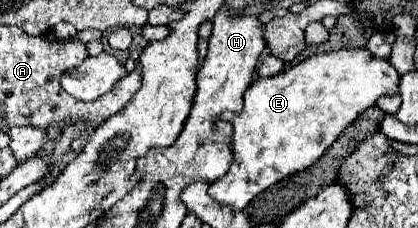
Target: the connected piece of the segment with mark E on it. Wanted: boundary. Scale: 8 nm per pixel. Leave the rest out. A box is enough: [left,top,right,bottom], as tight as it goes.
[209,49,399,211]

